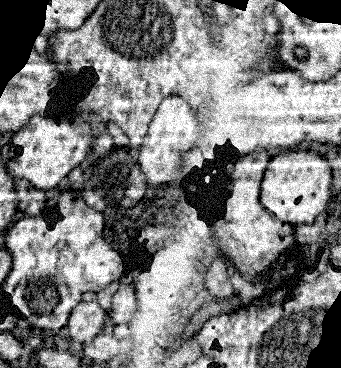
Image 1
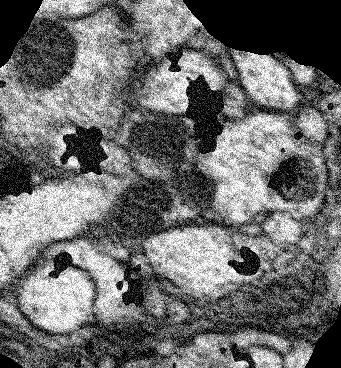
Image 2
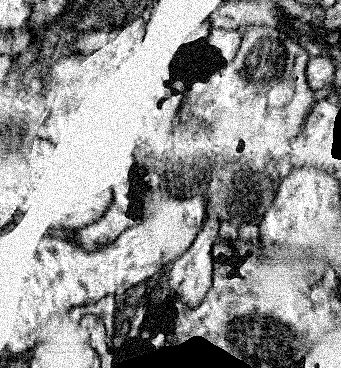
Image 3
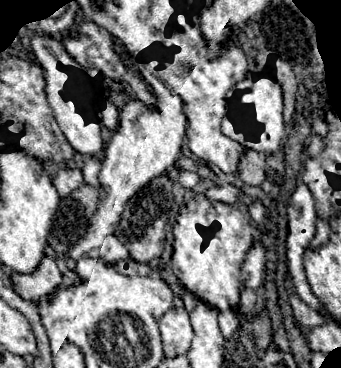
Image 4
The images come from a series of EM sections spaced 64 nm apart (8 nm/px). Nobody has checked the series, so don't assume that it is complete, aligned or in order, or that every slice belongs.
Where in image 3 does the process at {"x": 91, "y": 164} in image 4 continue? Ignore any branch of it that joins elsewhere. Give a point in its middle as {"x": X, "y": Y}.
{"x": 227, "y": 231}

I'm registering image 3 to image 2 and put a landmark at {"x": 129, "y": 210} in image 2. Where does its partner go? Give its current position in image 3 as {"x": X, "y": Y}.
{"x": 177, "y": 188}

